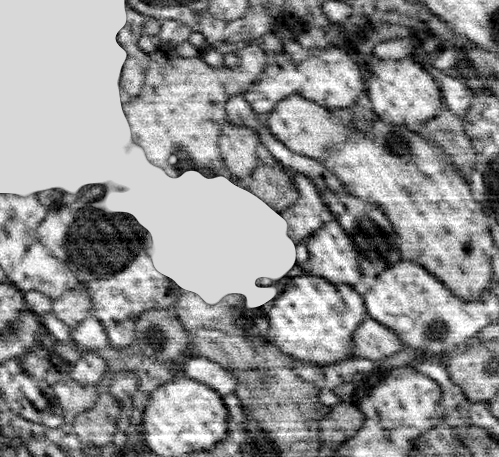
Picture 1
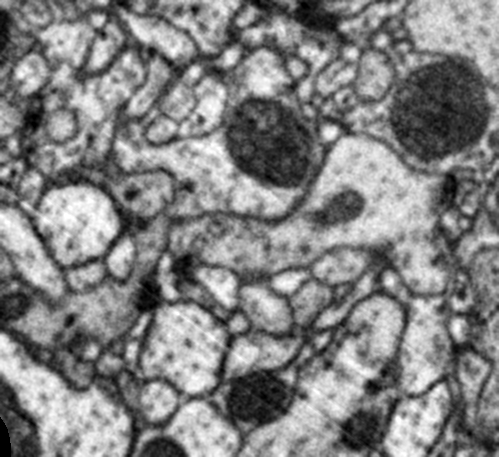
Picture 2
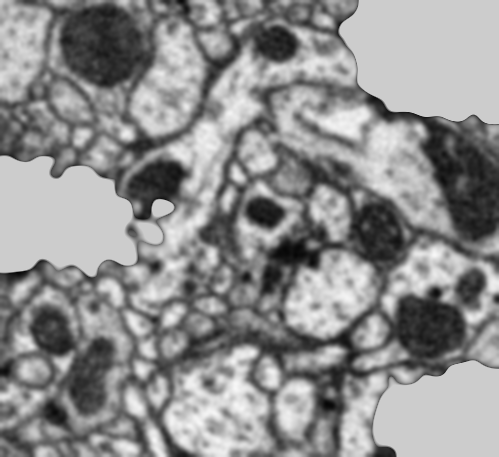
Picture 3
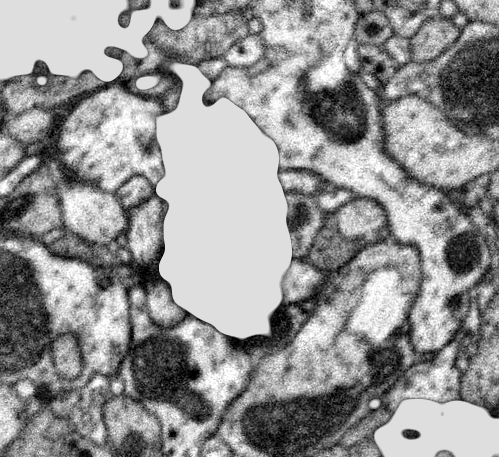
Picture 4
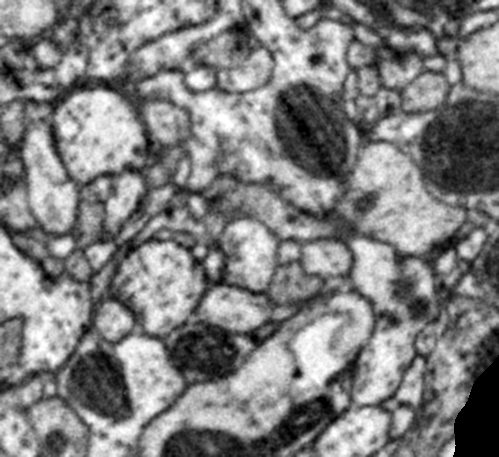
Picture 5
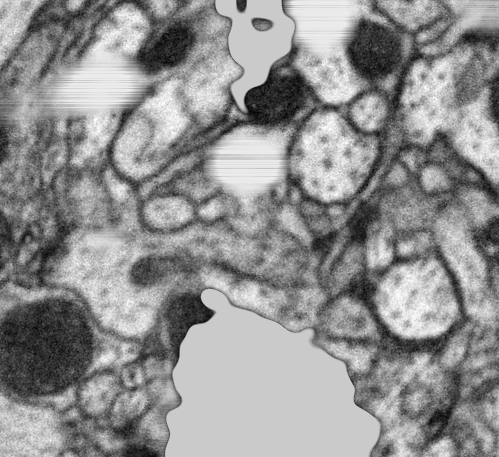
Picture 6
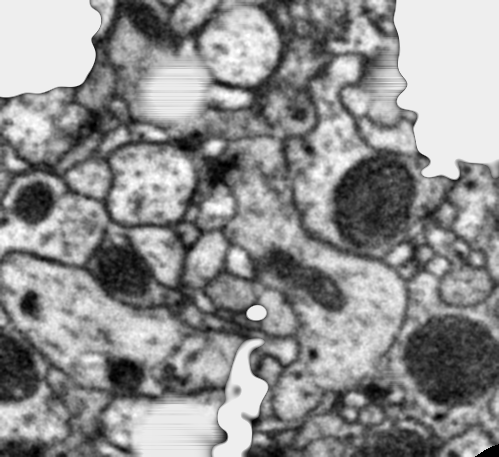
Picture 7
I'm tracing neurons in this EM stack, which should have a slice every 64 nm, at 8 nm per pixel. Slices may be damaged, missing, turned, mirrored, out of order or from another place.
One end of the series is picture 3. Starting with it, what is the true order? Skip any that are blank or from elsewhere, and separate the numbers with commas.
3, 4, 5, 6, 2, 7, 1

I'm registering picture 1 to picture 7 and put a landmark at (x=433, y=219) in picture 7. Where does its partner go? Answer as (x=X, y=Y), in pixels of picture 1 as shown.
(x=59, y=196)

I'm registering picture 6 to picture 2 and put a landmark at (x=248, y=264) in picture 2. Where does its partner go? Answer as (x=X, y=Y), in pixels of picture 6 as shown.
(x=256, y=230)

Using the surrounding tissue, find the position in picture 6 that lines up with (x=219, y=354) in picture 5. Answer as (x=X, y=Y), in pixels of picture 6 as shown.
(x=259, y=100)

